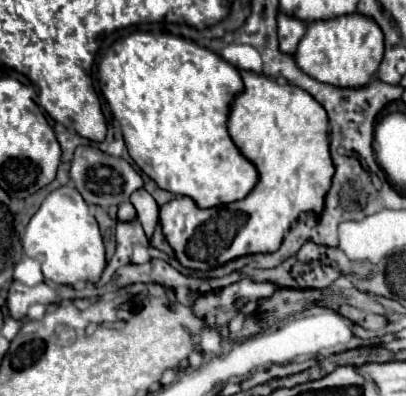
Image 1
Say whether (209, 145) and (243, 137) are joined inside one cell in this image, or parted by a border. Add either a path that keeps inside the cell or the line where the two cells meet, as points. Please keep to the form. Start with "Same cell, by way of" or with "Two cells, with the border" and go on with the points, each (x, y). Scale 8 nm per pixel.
Two cells, with the border (249, 192), (255, 188), (259, 181), (258, 170), (255, 164), (237, 148), (227, 126), (231, 102), (239, 92), (243, 91), (243, 83)

